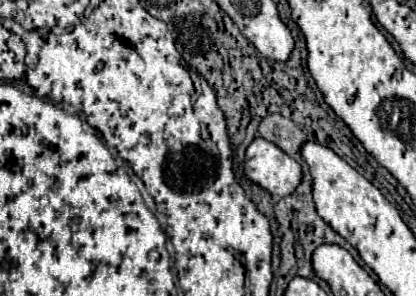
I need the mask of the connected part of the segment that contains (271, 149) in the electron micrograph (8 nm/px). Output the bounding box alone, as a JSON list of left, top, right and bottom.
[246,138,302,196]

